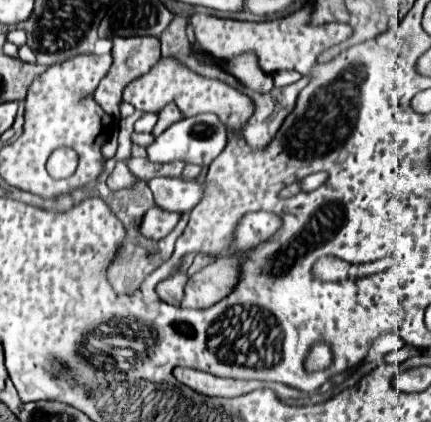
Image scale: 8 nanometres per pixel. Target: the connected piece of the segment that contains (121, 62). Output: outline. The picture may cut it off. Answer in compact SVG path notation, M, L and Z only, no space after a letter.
M155 36L115 38L113 40L113 66L111 66L107 78L103 78L101 84L95 90L97 104L101 104L103 110L107 110L111 116L119 118L119 106L123 102L123 90L125 90L125 86L131 84L133 80L141 78L143 74L147 74L159 60L161 60L161 52L159 52L159 40Z

